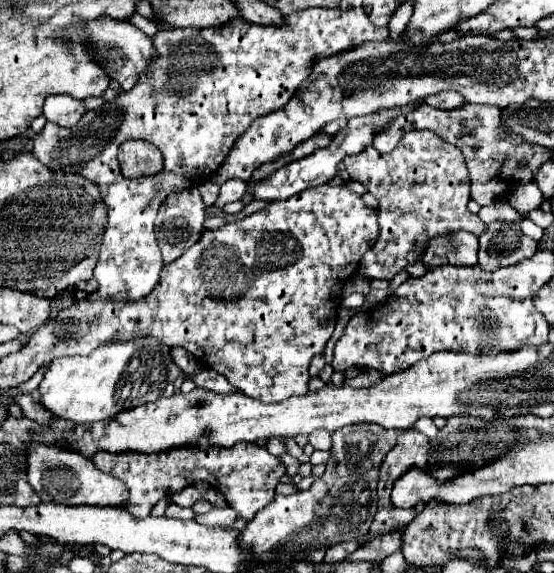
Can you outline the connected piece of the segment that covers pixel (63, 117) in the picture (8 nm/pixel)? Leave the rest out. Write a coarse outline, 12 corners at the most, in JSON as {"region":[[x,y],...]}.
{"region":[[48,95],[44,117],[74,127],[84,103],[70,95]]}

